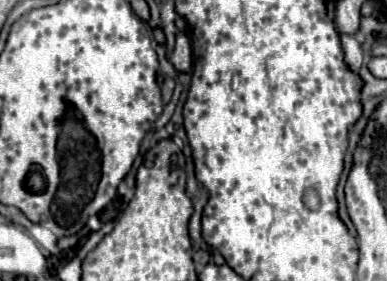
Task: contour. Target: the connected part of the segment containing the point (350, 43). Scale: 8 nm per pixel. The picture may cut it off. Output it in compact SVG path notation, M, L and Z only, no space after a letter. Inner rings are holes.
M339 34L339 40L341 40L341 48L343 48L343 54L345 54L345 64L351 72L357 72L363 64L363 50L361 50L361 44L357 42L355 36L349 36L349 34Z

